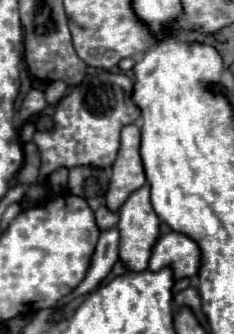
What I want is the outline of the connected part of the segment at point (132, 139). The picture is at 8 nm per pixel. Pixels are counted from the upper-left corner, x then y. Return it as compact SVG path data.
M130 124L122 130L122 146L112 166L112 178L106 192L106 206L118 212L126 198L146 184L146 176L140 160L140 130Z

